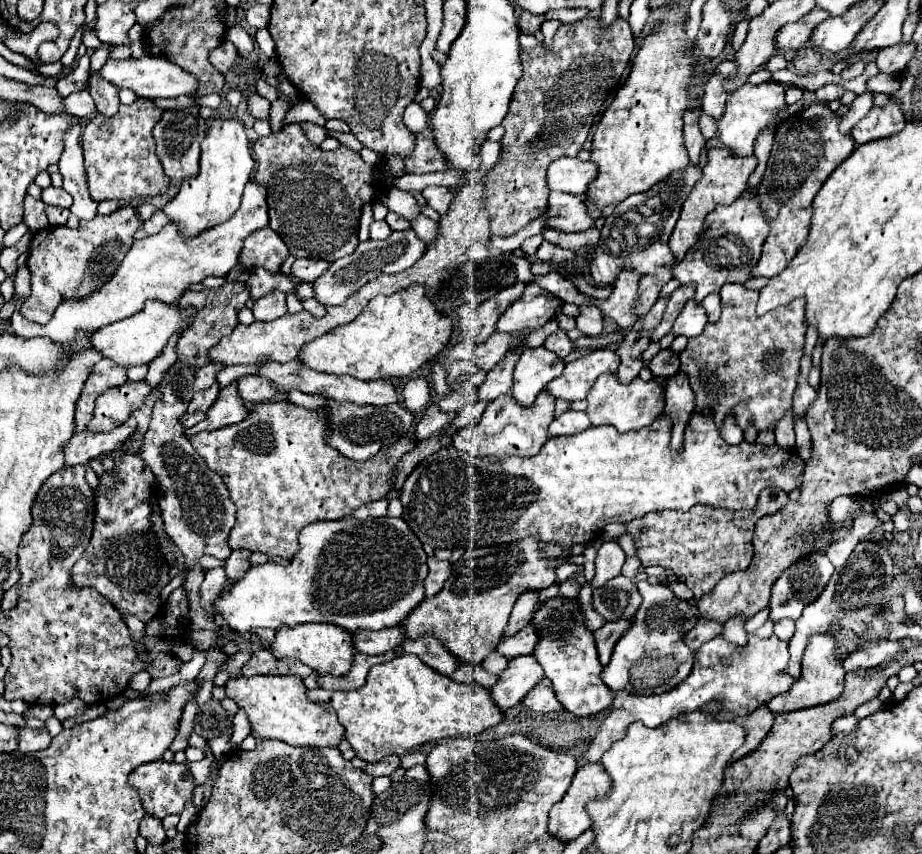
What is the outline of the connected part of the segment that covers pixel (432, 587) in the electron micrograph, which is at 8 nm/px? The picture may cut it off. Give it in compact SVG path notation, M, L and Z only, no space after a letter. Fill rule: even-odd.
M429 558L427 560L427 566L429 566L429 574L425 578L425 596L427 598L433 598L445 584L445 580L449 578L451 574L451 564L449 562L441 562L437 558Z

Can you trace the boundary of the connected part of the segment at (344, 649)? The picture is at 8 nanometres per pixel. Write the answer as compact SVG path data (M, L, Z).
M305 624L305 626L295 626L295 628L281 626L281 630L275 632L275 640L271 642L269 650L275 658L301 660L311 670L319 674L333 674L333 676L347 674L349 666L353 664L353 654L355 654L349 632L337 626L329 626L329 624Z

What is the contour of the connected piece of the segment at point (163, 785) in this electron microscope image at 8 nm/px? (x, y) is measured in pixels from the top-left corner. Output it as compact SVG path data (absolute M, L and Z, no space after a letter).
M155 760L139 766L129 776L129 784L137 790L137 794L141 796L141 802L145 802L143 810L149 816L155 816L159 820L169 814L181 814L185 804L193 798L193 788L195 788L187 762L177 764L177 762L165 762L165 760Z

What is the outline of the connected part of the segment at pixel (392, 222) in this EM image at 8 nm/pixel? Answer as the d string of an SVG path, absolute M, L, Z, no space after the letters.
M389 212L389 214L387 214L385 222L391 226L391 230L407 230L407 228L409 228L409 220L405 220L403 216L393 214L393 212Z

